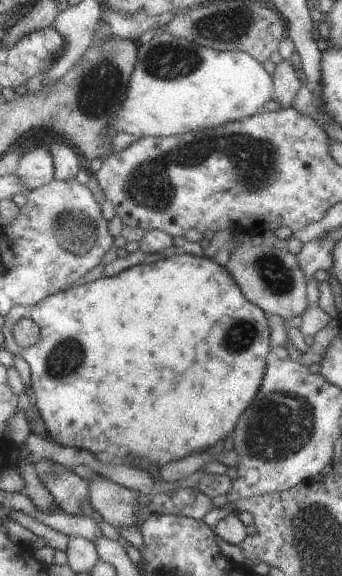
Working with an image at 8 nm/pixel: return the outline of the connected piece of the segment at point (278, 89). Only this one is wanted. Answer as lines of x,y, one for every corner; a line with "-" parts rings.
289,60
279,61
279,65
269,69
269,73
272,78
271,100
277,101
281,109
289,108
294,96
304,84
297,79

